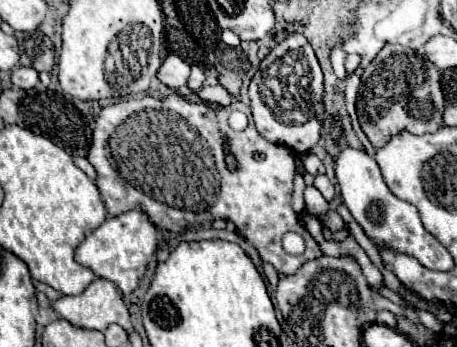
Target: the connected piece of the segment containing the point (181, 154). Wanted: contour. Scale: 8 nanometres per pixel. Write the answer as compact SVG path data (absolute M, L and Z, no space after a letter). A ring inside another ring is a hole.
M171 95L167 99L141 97L105 107L97 117L93 141L87 151L87 161L97 171L95 185L103 197L109 217L117 217L127 211L141 211L149 217L149 221L153 221L153 225L163 231L197 227L213 219L231 219L243 233L243 237L255 245L265 263L271 263L281 275L293 275L303 263L323 255L309 231L299 225L297 213L291 207L295 153L287 145L275 145L261 137L261 133L257 133L255 129L251 115L249 127L245 131L233 131L227 119L235 109L249 111L249 107L241 101L213 111L207 103L189 103L179 95ZM287 231L295 231L305 239L305 253L285 253L285 249L281 247L281 239Z

